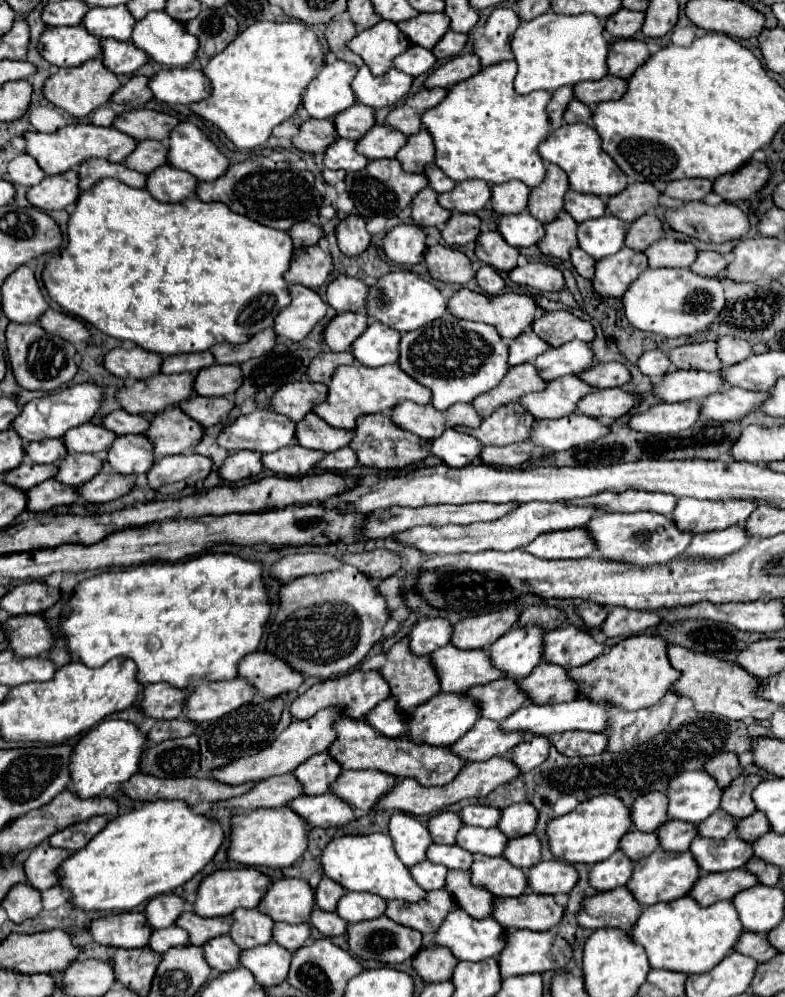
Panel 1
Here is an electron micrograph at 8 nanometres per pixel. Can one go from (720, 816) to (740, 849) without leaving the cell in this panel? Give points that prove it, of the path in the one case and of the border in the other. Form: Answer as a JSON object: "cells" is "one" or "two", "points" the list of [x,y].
{"cells":"two","points":[[699,835],[705,836],[706,838],[724,839],[730,836],[730,834],[735,833]]}

